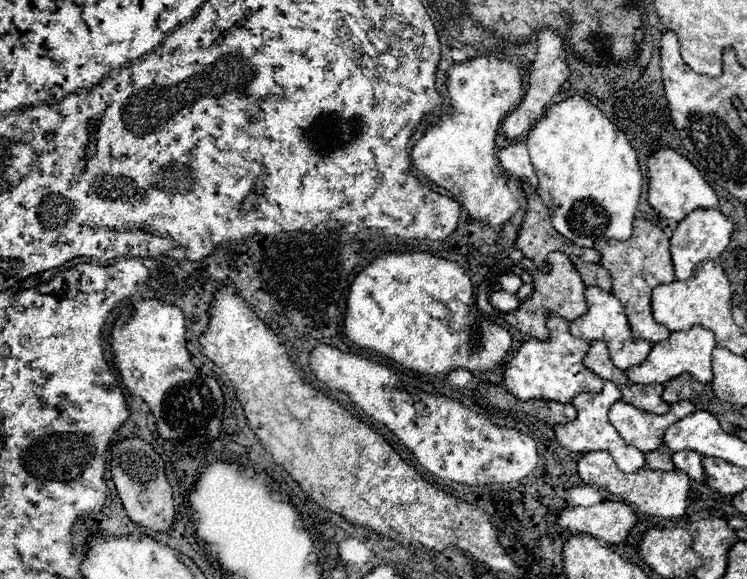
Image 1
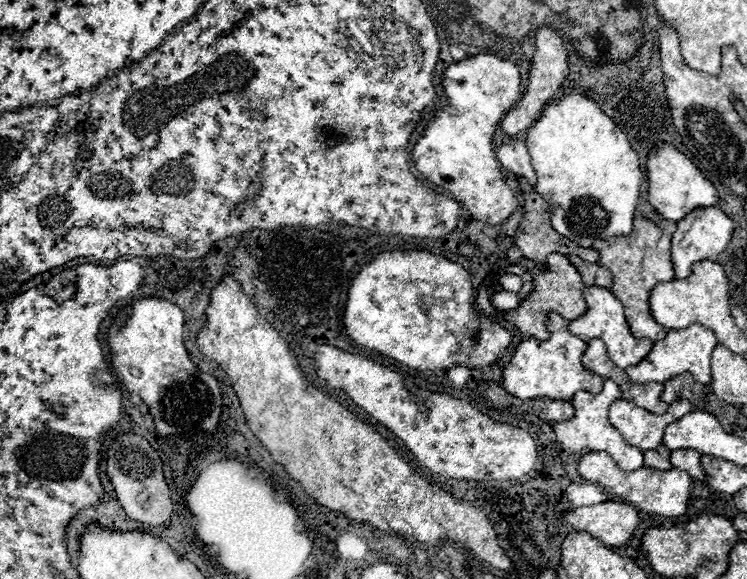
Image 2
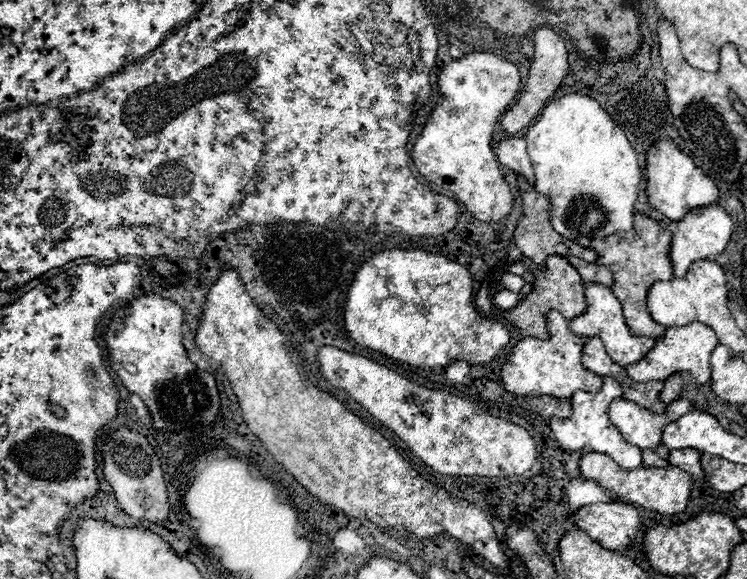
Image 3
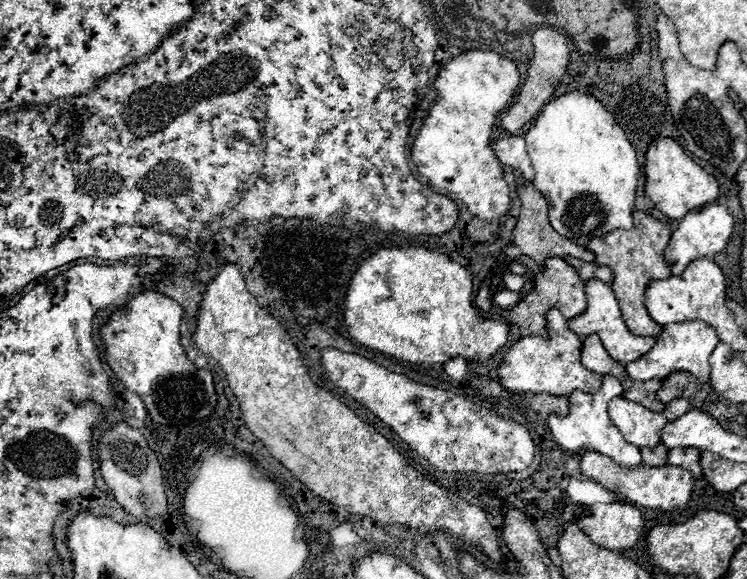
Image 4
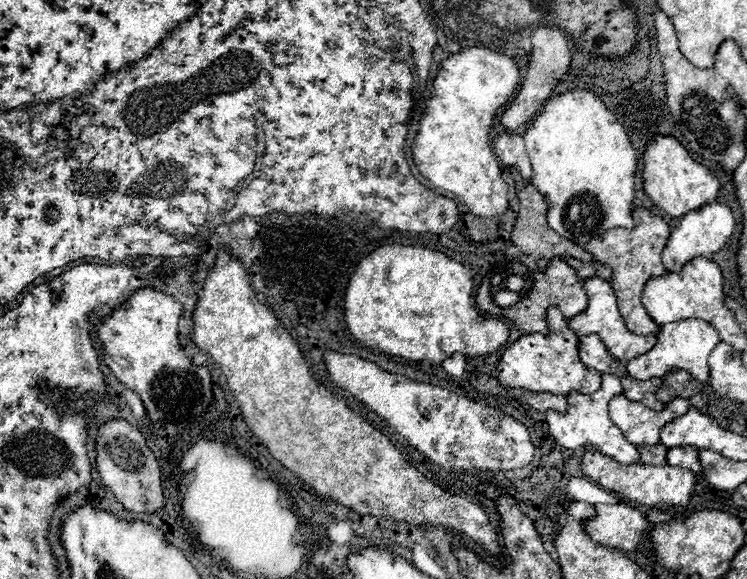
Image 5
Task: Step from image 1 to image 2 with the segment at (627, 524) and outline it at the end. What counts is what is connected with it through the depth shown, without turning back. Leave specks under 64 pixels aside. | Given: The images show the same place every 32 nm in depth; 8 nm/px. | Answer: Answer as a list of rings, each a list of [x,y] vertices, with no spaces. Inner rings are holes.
[[[602,502],[602,504],[594,504],[594,506],[582,506],[572,512],[566,512],[564,516],[568,516],[566,522],[570,522],[574,530],[586,530],[592,538],[598,538],[600,542],[604,542],[610,548],[624,546],[634,536],[638,522],[640,522],[636,508],[622,504],[622,502]]]

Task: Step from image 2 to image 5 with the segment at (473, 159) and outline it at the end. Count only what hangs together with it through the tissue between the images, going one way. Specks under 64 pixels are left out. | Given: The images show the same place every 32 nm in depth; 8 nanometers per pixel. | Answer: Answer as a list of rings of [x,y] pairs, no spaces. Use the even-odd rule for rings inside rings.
[[[462,48],[440,62],[436,78],[432,82],[432,96],[426,102],[424,114],[420,118],[420,128],[412,144],[412,158],[416,168],[432,186],[454,192],[462,204],[470,208],[472,214],[482,218],[494,218],[504,214],[508,208],[508,184],[502,180],[500,162],[490,144],[490,126],[494,112],[502,108],[512,92],[520,86],[520,72],[510,56],[498,54],[488,48]]]

